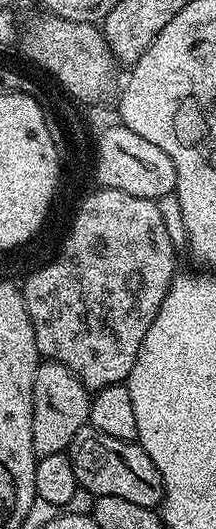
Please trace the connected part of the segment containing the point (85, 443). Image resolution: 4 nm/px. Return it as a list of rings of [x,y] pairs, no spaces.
[[[85,426],[74,434],[67,451],[74,465],[74,478],[81,489],[89,492],[89,497],[109,496],[126,498],[126,502],[135,502],[137,506],[159,509],[164,503],[164,479],[158,474],[158,466],[146,454],[139,443],[131,440],[110,438],[102,430]]]

